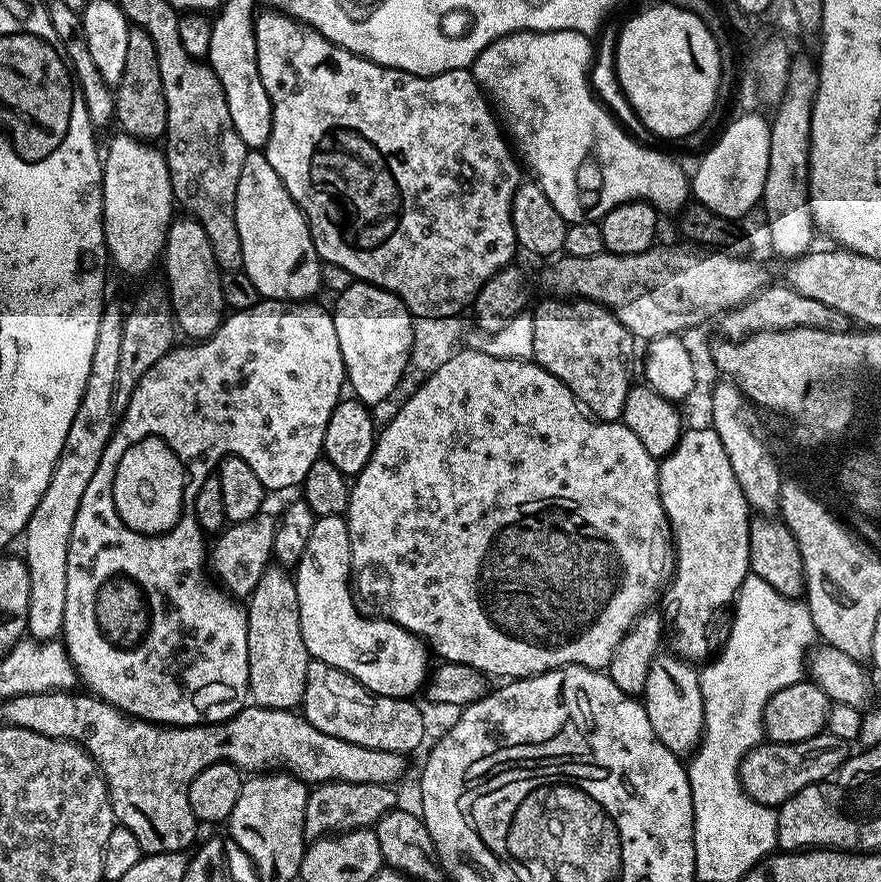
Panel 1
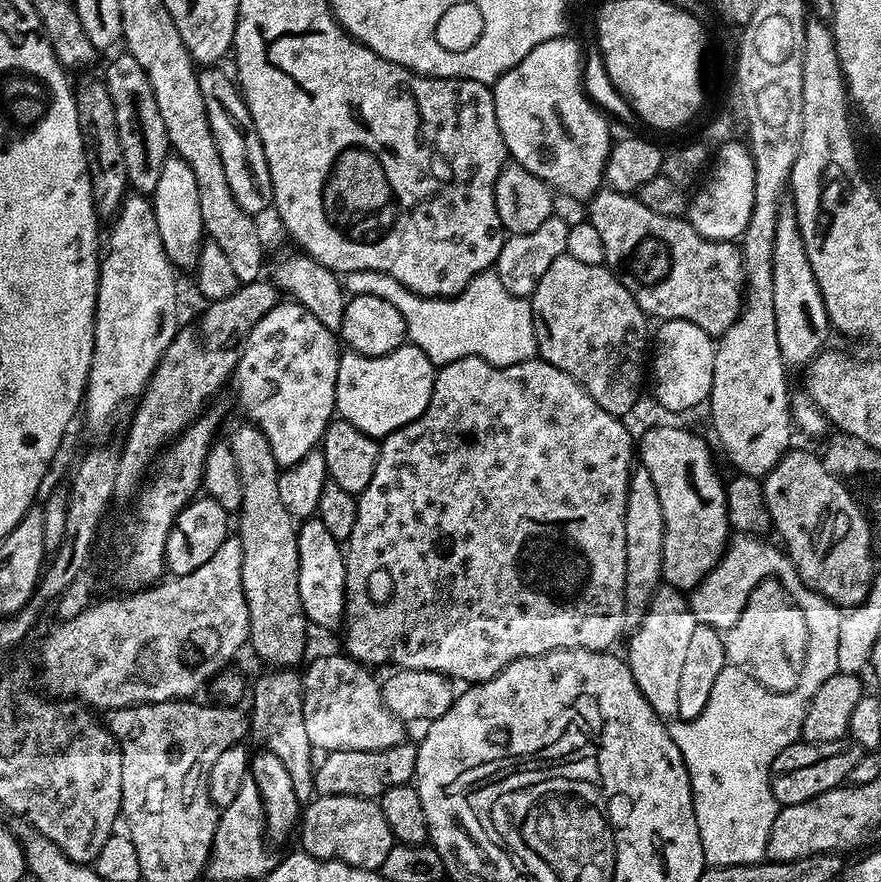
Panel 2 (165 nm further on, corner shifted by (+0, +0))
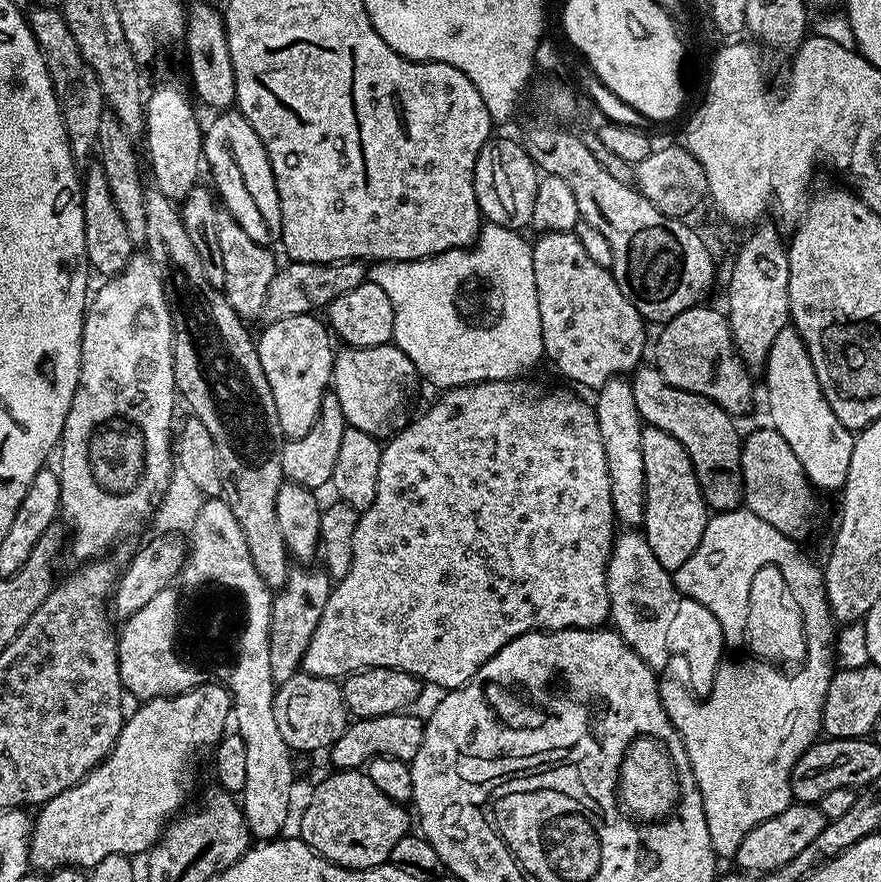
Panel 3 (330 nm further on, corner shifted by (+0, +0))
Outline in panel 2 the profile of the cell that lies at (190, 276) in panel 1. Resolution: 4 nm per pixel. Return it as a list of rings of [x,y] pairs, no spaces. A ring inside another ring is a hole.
[[[169,155],[150,199],[154,218],[158,218],[158,234],[162,234],[166,258],[170,258],[173,268],[177,270],[195,269],[200,245],[204,243],[206,233],[202,222],[202,206],[198,203],[198,181],[194,178],[194,170],[190,170],[190,166],[186,166],[180,156]]]

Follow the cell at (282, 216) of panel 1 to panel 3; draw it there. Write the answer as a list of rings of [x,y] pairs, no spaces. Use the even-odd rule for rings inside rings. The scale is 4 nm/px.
[[[395,343],[373,348],[341,347],[332,361],[331,391],[342,406],[344,420],[349,428],[357,428],[377,438],[388,438],[409,423],[408,411],[416,396],[418,377],[414,362],[402,354]]]

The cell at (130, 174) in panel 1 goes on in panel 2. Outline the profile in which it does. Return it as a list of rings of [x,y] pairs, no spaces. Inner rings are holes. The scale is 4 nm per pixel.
[[[129,194],[124,197],[124,205],[120,208],[120,213],[116,219],[111,221],[112,233],[106,236],[106,251],[103,253],[100,262],[100,285],[96,291],[96,317],[94,318],[94,350],[92,351],[92,361],[88,371],[88,386],[84,390],[82,401],[82,416],[88,419],[88,424],[92,428],[108,428],[112,424],[112,415],[123,406],[127,400],[135,401],[144,395],[144,389],[148,387],[148,379],[158,366],[166,346],[176,336],[178,323],[176,324],[176,276],[177,269],[173,268],[170,258],[166,258],[166,250],[162,246],[162,234],[158,234],[158,218],[154,218],[151,199],[144,194]]]

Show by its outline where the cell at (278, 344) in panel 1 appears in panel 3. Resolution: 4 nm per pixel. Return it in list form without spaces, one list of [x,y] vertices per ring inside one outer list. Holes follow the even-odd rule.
[[[309,314],[273,320],[256,340],[258,358],[270,382],[274,406],[278,406],[280,425],[288,440],[297,440],[310,430],[310,426],[314,426],[324,393],[329,391],[332,383],[333,337],[325,321],[316,319],[320,318]]]

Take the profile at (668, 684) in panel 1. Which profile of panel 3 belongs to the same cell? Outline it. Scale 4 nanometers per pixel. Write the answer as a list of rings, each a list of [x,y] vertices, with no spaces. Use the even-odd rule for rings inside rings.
[[[624,530],[612,541],[612,556],[608,560],[608,597],[610,598],[610,624],[620,637],[630,645],[634,654],[646,662],[653,672],[660,674],[668,664],[668,659],[673,659],[673,652],[667,647],[669,645],[669,625],[672,625],[674,614],[677,613],[681,595],[676,591],[676,582],[673,573],[667,572],[654,558],[650,550],[648,540],[640,530]]]

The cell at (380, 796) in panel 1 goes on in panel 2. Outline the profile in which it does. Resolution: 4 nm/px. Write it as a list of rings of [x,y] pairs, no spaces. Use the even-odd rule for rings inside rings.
[[[411,742],[395,744],[377,752],[370,750],[338,750],[328,753],[326,762],[314,769],[314,788],[321,796],[350,794],[379,798],[390,786],[412,784],[416,774],[417,745]]]

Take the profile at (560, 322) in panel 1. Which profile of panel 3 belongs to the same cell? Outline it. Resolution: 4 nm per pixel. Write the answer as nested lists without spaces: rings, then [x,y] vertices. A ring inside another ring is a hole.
[[[545,231],[532,244],[534,286],[538,286],[538,314],[542,318],[542,342],[547,363],[552,363],[562,375],[584,388],[599,390],[606,382],[627,377],[641,367],[644,356],[646,321],[618,290],[611,271],[590,259],[590,254],[578,242],[575,231]]]

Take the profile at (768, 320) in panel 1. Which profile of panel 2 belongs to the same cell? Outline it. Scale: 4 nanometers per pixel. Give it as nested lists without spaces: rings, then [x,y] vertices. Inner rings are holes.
[[[601,190],[587,201],[587,223],[598,230],[604,247],[604,264],[630,290],[634,302],[645,316],[663,322],[685,319],[700,326],[710,337],[719,338],[740,316],[744,307],[744,258],[735,243],[727,240],[708,240],[692,229],[687,219],[666,217],[647,209],[635,195],[613,190]]]

